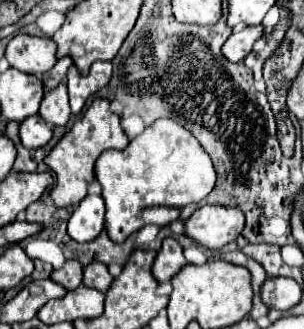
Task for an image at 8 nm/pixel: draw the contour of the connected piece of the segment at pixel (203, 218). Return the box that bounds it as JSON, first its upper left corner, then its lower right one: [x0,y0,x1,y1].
[185,205,245,249]

